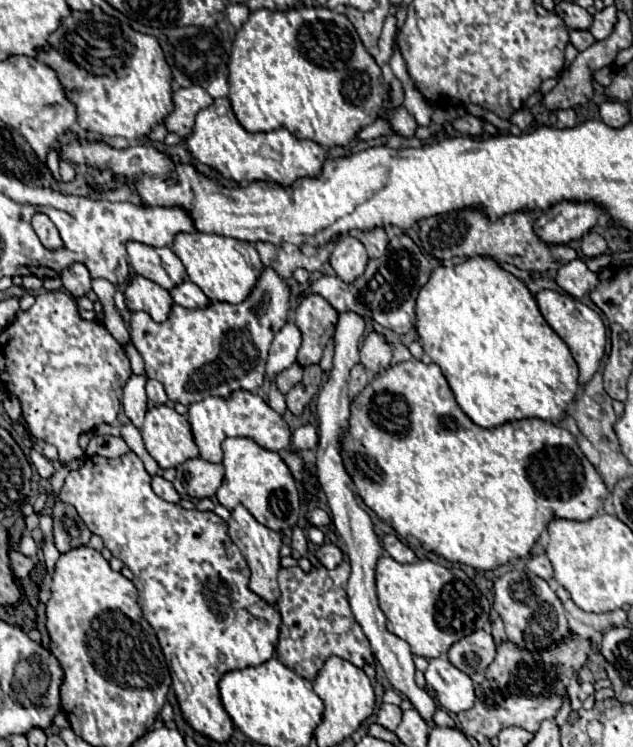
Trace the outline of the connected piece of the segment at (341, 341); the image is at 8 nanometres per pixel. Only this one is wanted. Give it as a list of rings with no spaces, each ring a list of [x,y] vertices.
[[[342,313],[340,319],[338,319],[338,325],[336,325],[334,367],[328,373],[328,381],[320,389],[320,395],[318,395],[318,421],[320,421],[320,441],[318,441],[318,453],[316,453],[318,481],[320,481],[320,485],[322,485],[322,489],[328,497],[332,517],[334,517],[334,525],[336,525],[340,537],[346,543],[346,555],[348,555],[350,567],[352,567],[346,593],[348,593],[348,599],[350,599],[350,609],[354,613],[354,619],[364,629],[364,633],[370,641],[372,653],[378,659],[378,663],[382,665],[382,669],[384,669],[388,681],[392,683],[392,687],[398,693],[402,693],[404,697],[408,697],[410,703],[420,713],[420,717],[428,725],[432,725],[432,719],[434,719],[434,713],[438,711],[438,707],[436,707],[434,699],[426,693],[426,689],[422,689],[414,683],[414,671],[416,669],[414,669],[410,645],[386,629],[386,615],[382,613],[382,609],[378,605],[376,585],[374,585],[374,569],[376,569],[376,561],[378,561],[378,557],[382,555],[384,549],[382,549],[380,539],[376,537],[376,533],[372,529],[372,521],[370,521],[368,513],[358,505],[358,499],[354,497],[350,477],[348,477],[348,473],[342,465],[342,459],[340,459],[340,433],[344,431],[344,425],[348,425],[348,413],[350,413],[348,373],[350,373],[352,365],[356,365],[356,361],[360,361],[358,345],[360,345],[362,335],[364,335],[362,317],[356,317],[356,313]]]

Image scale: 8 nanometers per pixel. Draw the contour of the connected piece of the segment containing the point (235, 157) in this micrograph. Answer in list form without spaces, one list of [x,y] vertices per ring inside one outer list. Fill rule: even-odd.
[[[214,99],[212,105],[200,109],[192,133],[186,137],[186,147],[202,165],[208,165],[222,173],[222,177],[240,181],[276,181],[290,185],[298,177],[314,177],[320,173],[322,163],[326,161],[326,151],[314,141],[296,139],[288,129],[276,129],[270,133],[250,133],[234,117],[230,101]],[[260,151],[271,151],[270,155],[260,155]]]

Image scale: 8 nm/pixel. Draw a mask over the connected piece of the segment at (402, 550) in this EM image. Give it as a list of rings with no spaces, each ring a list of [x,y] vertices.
[[[394,535],[384,537],[382,545],[384,545],[386,553],[390,557],[394,557],[398,563],[414,563],[416,561],[416,555],[412,553],[412,549],[408,549],[404,543],[400,543],[400,539],[394,537]]]

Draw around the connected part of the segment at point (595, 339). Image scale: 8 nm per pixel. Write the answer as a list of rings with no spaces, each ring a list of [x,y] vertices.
[[[540,291],[536,295],[536,301],[538,301],[540,311],[542,311],[544,319],[548,321],[548,325],[564,339],[564,343],[572,351],[572,355],[578,363],[578,369],[580,369],[578,383],[586,385],[594,377],[594,373],[598,371],[600,361],[604,357],[604,349],[606,349],[604,321],[600,319],[600,315],[596,311],[592,311],[590,307],[586,307],[584,303],[580,303],[578,299],[574,299],[570,295],[560,295],[556,291]]]

